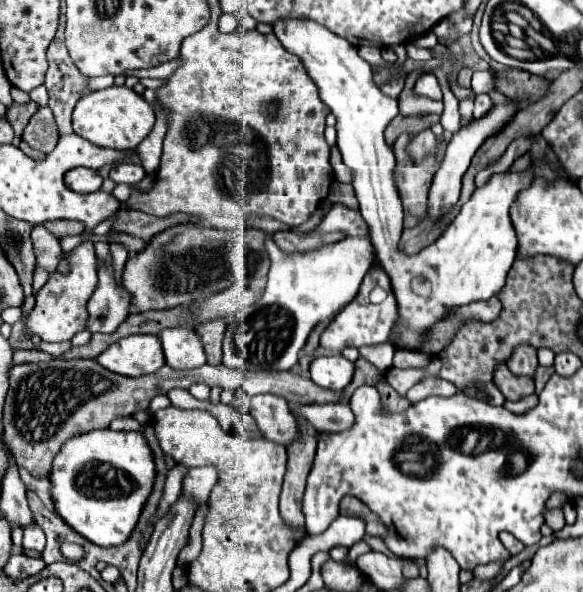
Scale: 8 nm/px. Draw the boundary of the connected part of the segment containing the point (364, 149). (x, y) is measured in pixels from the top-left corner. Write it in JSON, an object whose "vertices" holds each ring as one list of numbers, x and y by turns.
{"vertices":[[287,17,287,19,275,21,273,33,277,35,277,39,283,43,283,47,287,51,301,57,301,61,307,67,307,73,315,79,315,83,319,87,321,99,331,109,331,113,337,117,337,125,335,125,337,127,337,147,343,155,343,163,353,171,353,189,359,199,359,211,361,211,363,219,371,225,371,243,375,245,375,251,379,253,381,267,391,277,393,293,395,293,397,305,399,305,399,321,395,327,395,331,401,335,399,345,401,345,401,349,417,349,421,343,421,335,433,323,443,319,449,309,459,307,459,305,469,305,471,301,487,301,503,289,505,277,507,277,507,273,513,265,513,259,517,255,517,233,511,223,509,209,515,203,517,195,523,189,527,189,535,177,541,177,545,181,555,181,559,177,559,173,545,159,533,161,521,173,509,173,509,171,495,173,493,177,489,177,487,185,477,187,473,191,471,199,461,207,457,217,451,221,451,225,441,233,441,237,435,243,431,243,417,255,407,257,405,253,399,253,399,249,397,249,399,234,402,234,403,230,404,213,399,193,397,193,397,183,393,181,395,179,395,155,393,155,393,149,383,139,385,127,389,125,389,121,393,117,399,115,397,99,383,95,381,89,373,83,371,65,357,55,357,49,351,43,347,43,343,37,325,29,321,23]]}

